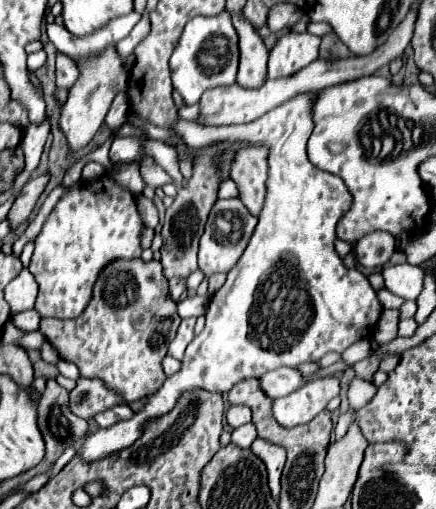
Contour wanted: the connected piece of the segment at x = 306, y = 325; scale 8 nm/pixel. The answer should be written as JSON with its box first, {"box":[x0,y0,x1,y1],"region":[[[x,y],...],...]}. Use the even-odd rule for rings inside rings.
{"box":[79,94,381,462],"region":[[[303,94],[287,100],[285,104],[277,106],[275,110],[267,112],[255,122],[249,124],[233,124],[233,126],[207,126],[199,122],[181,120],[175,124],[175,130],[183,138],[185,144],[201,148],[213,142],[255,142],[255,144],[269,144],[269,180],[267,180],[267,204],[263,208],[263,214],[259,216],[259,224],[249,240],[249,246],[245,248],[239,262],[229,270],[227,282],[219,292],[211,296],[209,308],[207,308],[207,322],[201,334],[193,338],[193,342],[187,346],[183,356],[183,366],[177,374],[169,376],[165,384],[149,398],[145,408],[137,412],[131,420],[123,420],[111,428],[99,428],[93,432],[83,446],[79,448],[79,456],[87,462],[103,458],[111,452],[117,452],[119,448],[131,446],[139,434],[143,422],[149,418],[157,418],[167,414],[181,392],[191,388],[207,388],[211,392],[229,392],[233,384],[245,378],[259,378],[275,368],[289,366],[295,368],[303,362],[315,362],[327,352],[343,352],[353,342],[361,338],[369,338],[373,326],[377,324],[381,316],[381,304],[377,300],[377,294],[373,292],[373,286],[369,284],[367,276],[363,276],[357,268],[349,270],[343,266],[343,260],[335,252],[335,240],[337,240],[337,224],[343,218],[343,214],[351,208],[353,196],[347,190],[345,182],[339,176],[333,176],[331,172],[325,172],[317,166],[313,166],[307,158],[307,140],[313,130],[313,118],[311,118],[311,100],[313,94]]]}

